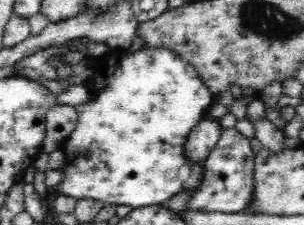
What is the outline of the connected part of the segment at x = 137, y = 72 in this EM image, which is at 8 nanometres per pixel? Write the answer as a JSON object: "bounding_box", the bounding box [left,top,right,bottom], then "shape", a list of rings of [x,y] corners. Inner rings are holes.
{"bounding_box":[56,43,214,208],"shape":[[[133,43],[129,49],[117,49],[116,52],[108,51],[103,57],[91,57],[85,55],[86,69],[90,69],[90,77],[86,77],[86,97],[82,97],[82,101],[78,101],[78,105],[74,105],[76,113],[79,114],[78,124],[74,131],[66,137],[63,148],[64,166],[60,171],[64,172],[63,181],[56,186],[56,189],[62,196],[80,198],[90,198],[100,201],[103,204],[112,205],[128,205],[128,207],[139,208],[144,206],[165,205],[172,197],[183,191],[189,196],[194,195],[201,188],[202,181],[205,180],[205,167],[200,163],[194,163],[187,157],[186,141],[192,129],[206,117],[208,111],[214,104],[214,96],[205,82],[201,80],[197,70],[186,62],[184,58],[172,50],[170,46],[148,46],[141,43]],[[184,163],[190,163],[192,172],[188,175],[188,179],[180,179],[178,172]]]}

